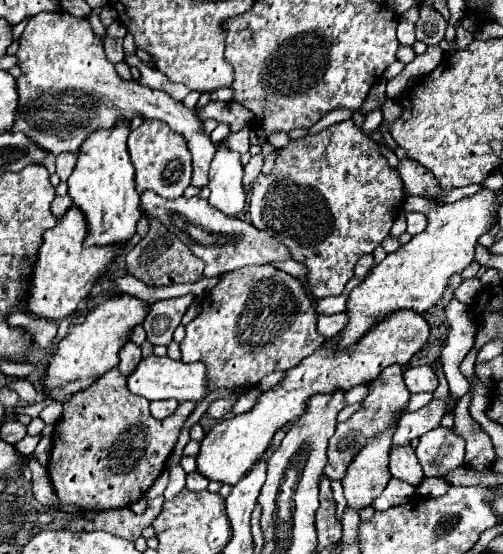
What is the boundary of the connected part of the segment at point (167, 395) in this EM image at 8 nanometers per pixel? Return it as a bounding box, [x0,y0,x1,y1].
[126,357,206,401]

